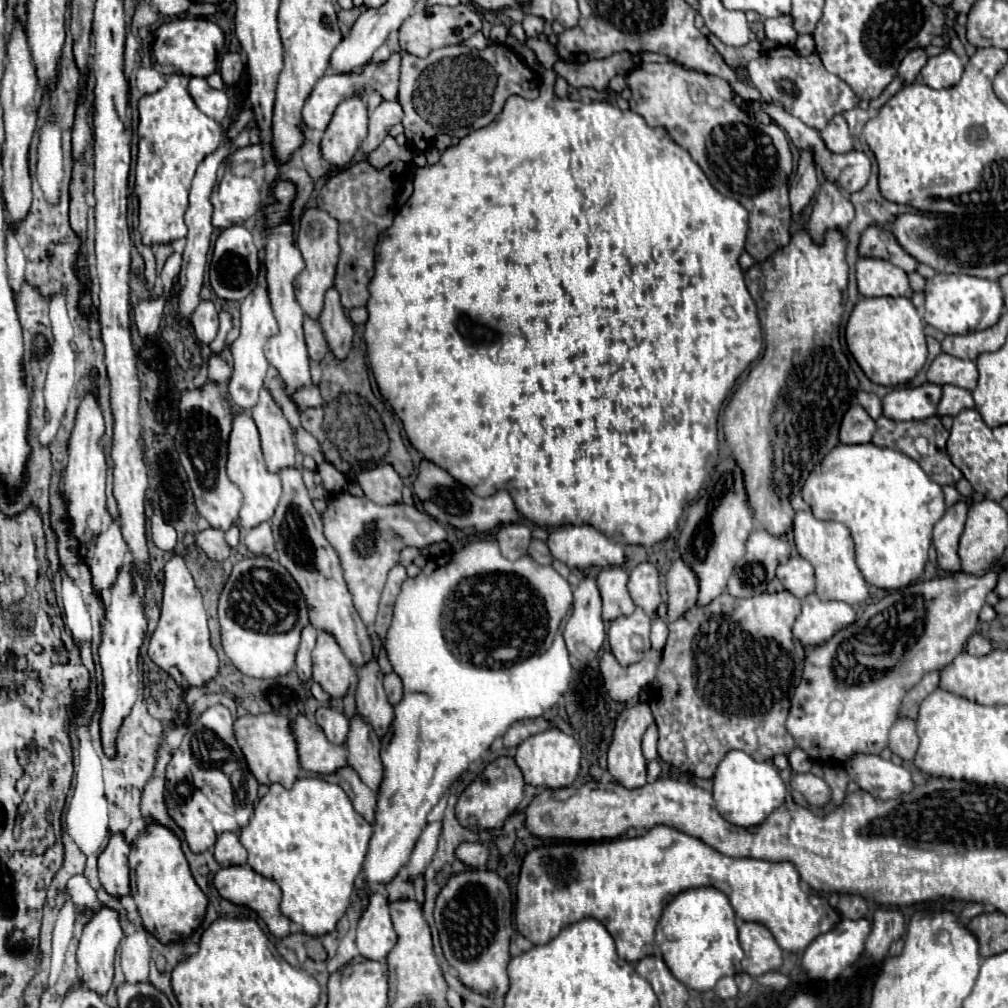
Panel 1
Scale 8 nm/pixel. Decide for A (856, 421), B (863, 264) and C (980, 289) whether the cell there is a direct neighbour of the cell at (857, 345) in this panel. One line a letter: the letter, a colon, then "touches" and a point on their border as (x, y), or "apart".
A: apart
B: touches (885, 296)
C: touches (922, 319)

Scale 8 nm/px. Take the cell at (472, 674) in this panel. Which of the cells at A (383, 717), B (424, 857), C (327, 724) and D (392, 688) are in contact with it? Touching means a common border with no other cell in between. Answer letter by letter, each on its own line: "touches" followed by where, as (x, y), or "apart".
A: touches (391, 722)
B: touches (415, 844)
C: apart
D: touches (402, 686)

